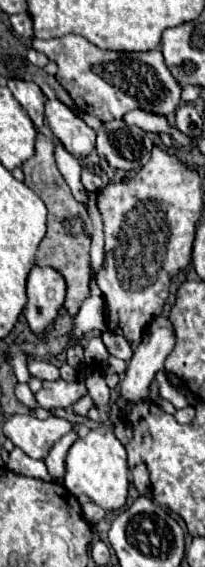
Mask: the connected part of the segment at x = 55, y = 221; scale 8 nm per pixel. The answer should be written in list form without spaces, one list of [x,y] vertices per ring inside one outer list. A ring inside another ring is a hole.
[[[37,133],[35,141],[35,155],[27,159],[21,165],[25,173],[25,185],[35,191],[41,201],[47,205],[49,219],[47,219],[47,235],[39,245],[35,265],[47,265],[57,269],[65,281],[67,281],[67,299],[65,309],[75,315],[81,307],[81,301],[89,295],[89,275],[91,275],[91,257],[89,257],[89,245],[91,245],[91,219],[87,215],[87,209],[71,195],[71,189],[67,187],[67,181],[59,173],[53,157],[53,139]]]

